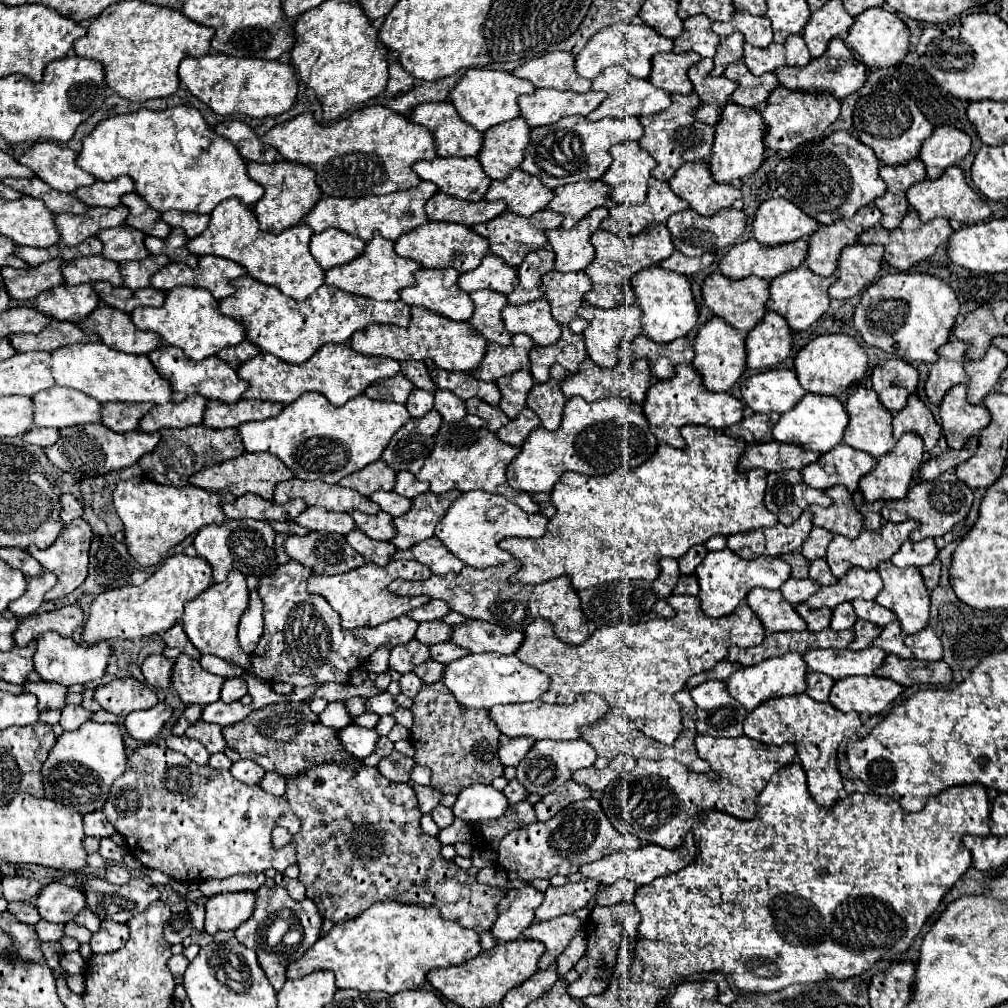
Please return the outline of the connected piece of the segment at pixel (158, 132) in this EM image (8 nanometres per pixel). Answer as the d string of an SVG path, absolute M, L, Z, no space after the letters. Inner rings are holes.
M193 106L167 110L141 108L101 120L91 134L83 138L77 166L97 180L113 180L117 176L133 178L135 192L157 212L179 210L211 214L213 208L227 198L239 198L245 206L251 206L263 196L263 188L247 178L247 168L237 148L213 134Z

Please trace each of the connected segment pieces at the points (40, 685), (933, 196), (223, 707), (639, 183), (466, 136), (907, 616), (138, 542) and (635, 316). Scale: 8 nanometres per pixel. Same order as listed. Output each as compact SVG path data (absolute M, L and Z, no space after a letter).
M25 682L23 684L23 692L31 692L37 696L37 710L49 710L49 708L57 708L61 710L65 706L65 696L67 696L67 688L57 684L57 682Z
M949 166L941 174L941 178L937 178L937 180L917 182L913 188L907 190L907 202L917 210L921 222L929 222L933 218L943 216L947 220L957 220L963 224L975 224L975 222L983 222L991 216L989 204L975 190L969 188L963 172L957 166Z
M217 700L217 702L211 702L209 706L203 708L201 720L215 722L219 726L229 726L229 724L235 724L237 720L243 720L249 712L251 712L251 706L243 706L241 702L225 704L225 702Z
M635 140L611 146L609 150L613 162L603 174L603 182L609 186L609 200L615 204L641 204L647 198L647 180L651 178L651 170L657 166L653 158L637 146Z
M427 102L419 104L411 122L423 124L435 138L437 156L477 156L481 150L483 134L473 130L457 114L451 102Z
M883 562L877 568L881 580L883 580L883 590L877 594L875 602L889 608L895 612L903 634L917 634L917 630L923 630L929 622L929 590L923 584L919 568L897 568L893 562Z
M129 478L121 480L113 490L113 504L123 522L125 546L139 566L157 566L169 548L183 542L189 534L199 532L207 524L225 520L221 504L235 502L227 490L211 492L195 486L163 486L153 480Z
M625 304L609 310L581 306L577 314L589 322L587 330L583 332L587 356L601 368L617 366L619 356L623 352L621 340L627 330L627 318L631 334L641 334L641 310L635 304Z

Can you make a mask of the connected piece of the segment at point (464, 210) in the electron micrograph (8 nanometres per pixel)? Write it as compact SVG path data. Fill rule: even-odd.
M443 192L433 194L425 204L425 212L429 214L429 220L457 222L465 226L489 222L495 216L499 216L503 210L505 210L505 202L485 202L485 200L467 202L467 200L449 198Z

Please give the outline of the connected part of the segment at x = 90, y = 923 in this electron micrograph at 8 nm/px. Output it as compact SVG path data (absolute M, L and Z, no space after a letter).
M83 908L83 910L77 914L77 918L73 918L73 922L85 926L89 932L97 932L99 926L101 926L101 920L97 918L97 914L93 914L93 912L87 910L87 908Z

